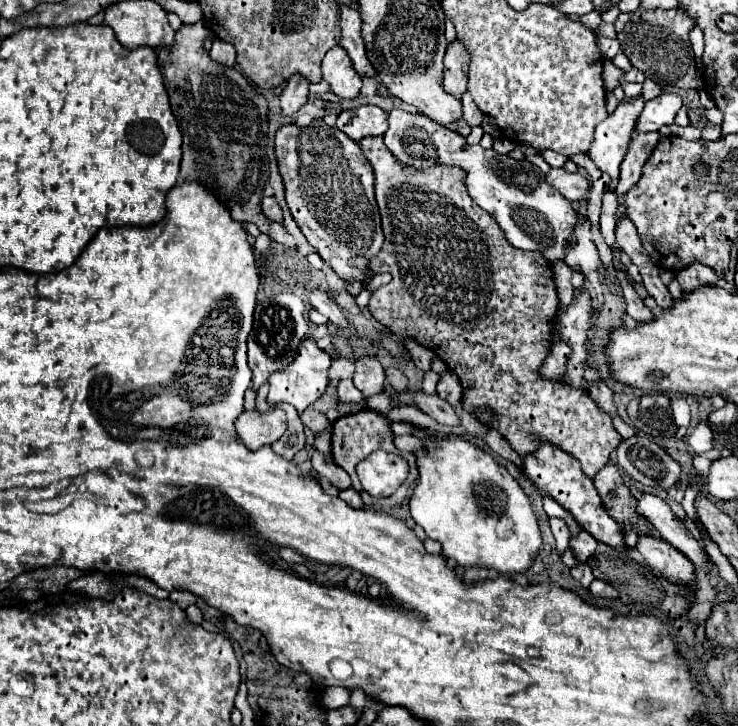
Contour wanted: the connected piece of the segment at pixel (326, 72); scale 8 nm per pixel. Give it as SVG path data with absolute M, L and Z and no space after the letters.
M335 45L321 63L323 79L329 83L331 93L335 93L341 99L357 99L361 89L361 75L351 65L351 59L347 51L339 45Z

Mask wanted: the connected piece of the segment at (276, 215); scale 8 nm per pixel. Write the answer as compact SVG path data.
M265 195L263 197L263 201L261 201L261 211L263 211L263 215L267 217L267 219L271 219L271 221L277 221L277 223L281 223L281 207L277 205L277 201L275 201L275 197L273 195Z

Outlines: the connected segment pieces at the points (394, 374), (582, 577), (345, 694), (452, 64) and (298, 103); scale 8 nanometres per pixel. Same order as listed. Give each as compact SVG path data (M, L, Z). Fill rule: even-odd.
M387 367L385 369L385 377L389 381L389 385L395 389L395 391L407 391L407 377L399 371L399 369L393 369L393 367Z
M577 563L575 567L571 567L571 575L573 575L573 579L577 579L583 587L589 587L591 581L595 579L593 573L591 573L591 567L589 567L587 563Z
M327 687L323 691L319 703L323 703L323 707L327 707L327 709L339 709L349 703L349 695L351 695L351 691L345 687Z
M453 41L447 47L445 53L445 67L443 67L443 89L457 99L463 97L467 91L467 65L469 65L469 53L459 41Z
M295 75L287 81L287 87L281 93L281 109L283 115L293 115L295 111L299 111L309 97L309 83L305 77Z

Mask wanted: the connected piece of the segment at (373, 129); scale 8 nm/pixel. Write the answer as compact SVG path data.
M361 105L351 111L343 111L337 117L335 129L343 131L353 141L361 141L365 137L385 135L387 131L387 113L375 105Z

